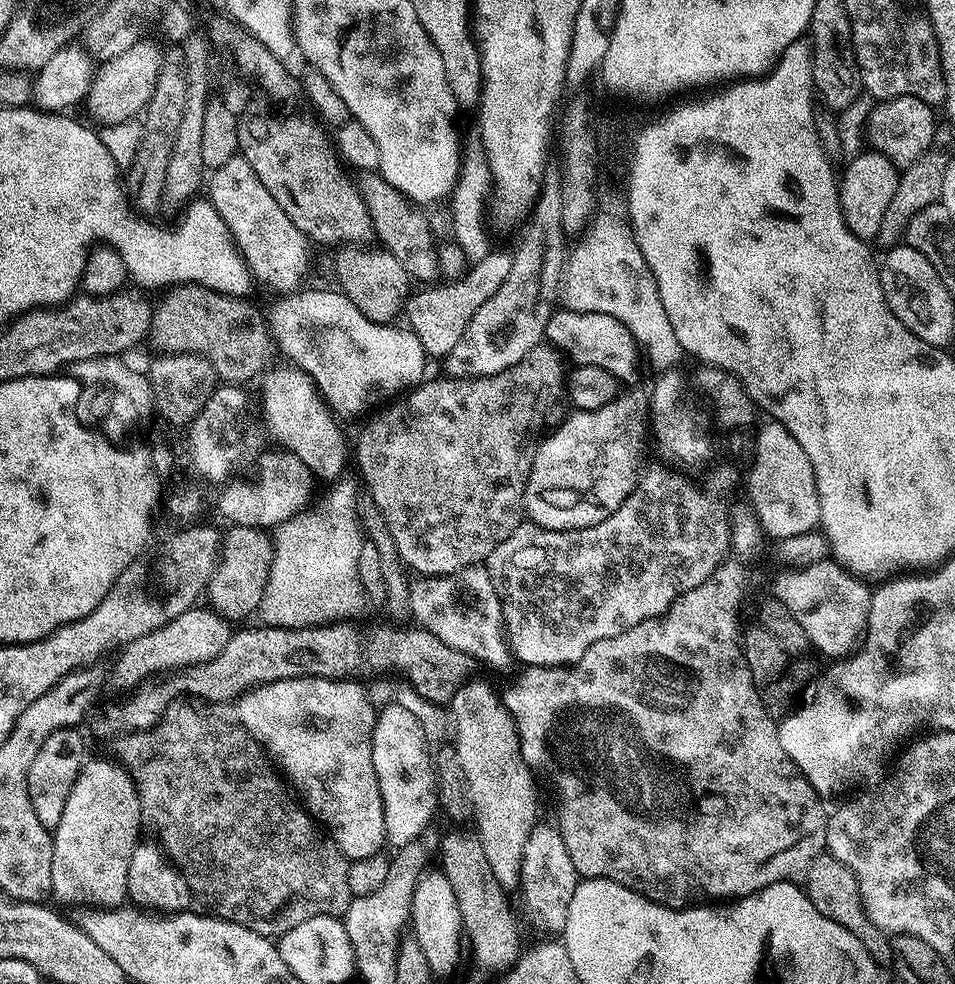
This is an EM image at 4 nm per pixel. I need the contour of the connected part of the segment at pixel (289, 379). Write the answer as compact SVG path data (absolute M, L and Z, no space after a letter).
M291 370L285 376L280 376L275 380L272 374L265 375L264 380L264 410L266 420L270 424L277 438L290 449L291 455L300 459L300 463L308 467L313 477L321 476L324 480L332 480L344 468L344 444L341 434L336 430L337 421L330 413L324 399L316 391L312 379L306 373L299 370Z

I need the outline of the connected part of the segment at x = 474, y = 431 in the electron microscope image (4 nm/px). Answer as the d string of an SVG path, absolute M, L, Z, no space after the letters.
M541 342L534 346L520 362L493 376L478 377L476 379L441 378L442 380L431 380L431 378L428 378L419 386L411 389L403 398L384 406L389 406L389 408L381 407L375 413L377 416L361 430L360 437L356 440L356 464L360 467L361 478L364 479L363 487L373 496L378 509L386 518L386 524L390 528L390 533L394 536L401 560L408 570L413 573L416 571L420 578L452 576L455 572L460 572L464 568L475 568L483 565L489 554L499 544L506 542L506 538L510 538L510 534L514 534L514 530L526 516L524 495L526 494L526 486L528 485L530 470L536 457L538 444L537 437L532 437L532 432L538 431L543 426L548 411L559 400L562 400L566 392L566 367L564 368L563 363L565 364L565 361L562 359L561 353L547 343Z

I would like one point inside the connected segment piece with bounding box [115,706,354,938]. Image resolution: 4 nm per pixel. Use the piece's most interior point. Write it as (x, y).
(249, 851)

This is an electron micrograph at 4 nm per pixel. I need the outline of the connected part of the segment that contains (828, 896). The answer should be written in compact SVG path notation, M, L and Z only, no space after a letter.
M822 854L818 858L814 858L814 862L810 862L802 880L802 887L808 893L810 902L814 902L818 914L826 914L826 918L838 922L838 926L853 932L858 938L858 942L862 942L862 946L866 946L866 950L870 954L870 958L874 958L874 962L885 966L893 963L894 953L889 933L874 926L874 922L866 914L864 902L860 897L858 878L850 870L850 866L838 862L838 858Z

